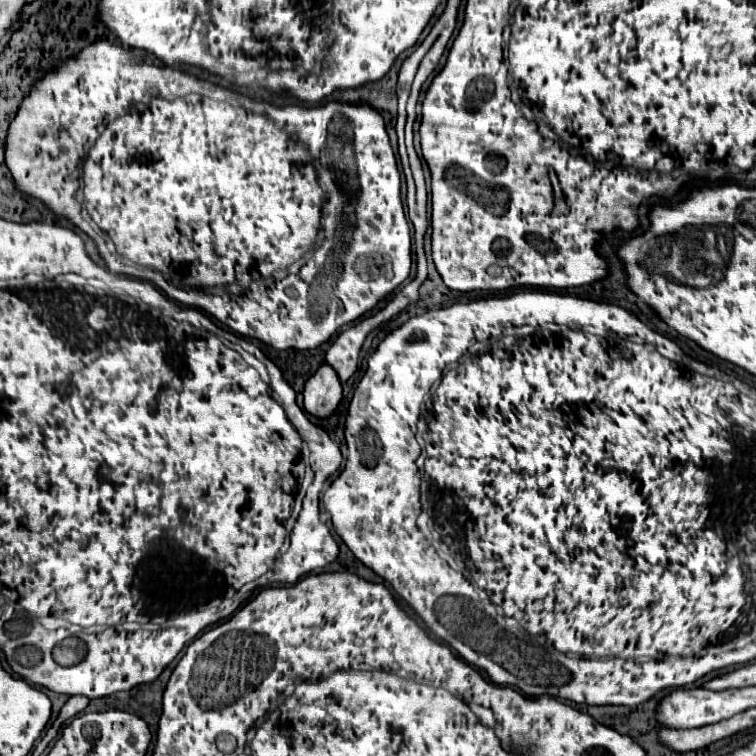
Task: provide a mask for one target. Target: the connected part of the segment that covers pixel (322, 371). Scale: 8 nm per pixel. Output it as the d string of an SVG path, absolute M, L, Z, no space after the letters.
M324 363L306 381L302 395L304 395L304 409L318 419L326 419L336 411L342 399L342 385L336 379L334 371Z

